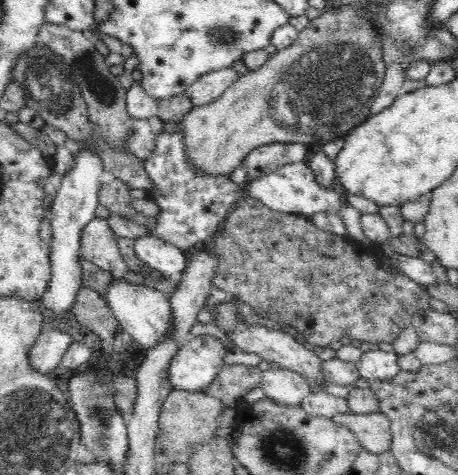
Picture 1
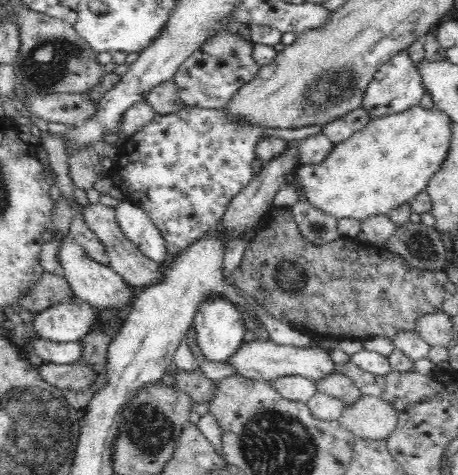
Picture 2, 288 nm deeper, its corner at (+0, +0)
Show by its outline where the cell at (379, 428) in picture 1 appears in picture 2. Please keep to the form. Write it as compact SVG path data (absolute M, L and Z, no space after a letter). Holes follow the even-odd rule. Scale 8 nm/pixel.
M362 394L352 406L342 412L340 422L356 438L388 440L388 436L398 426L398 412L384 398Z

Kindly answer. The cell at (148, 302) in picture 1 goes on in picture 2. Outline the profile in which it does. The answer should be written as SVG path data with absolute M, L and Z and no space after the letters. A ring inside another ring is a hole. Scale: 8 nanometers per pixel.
M58 232L58 238L60 242L60 250L58 250L58 264L62 268L60 276L66 278L70 290L74 292L76 298L82 298L86 300L94 310L106 310L106 308L116 308L116 306L128 306L128 300L130 300L130 284L126 284L112 268L108 266L102 266L100 262L92 260L86 250L68 234L60 234Z

